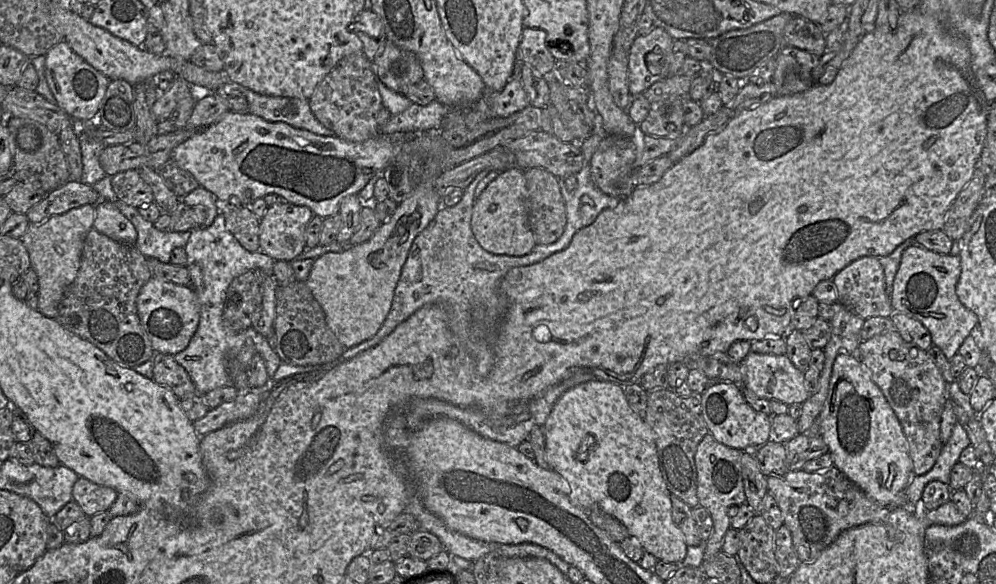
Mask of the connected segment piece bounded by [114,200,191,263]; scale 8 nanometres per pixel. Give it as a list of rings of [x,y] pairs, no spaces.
[[[116,200],[114,204],[135,226],[137,230],[135,246],[147,258],[152,257],[169,263],[171,251],[174,248],[185,248],[190,237],[190,230],[184,232],[160,231],[152,222],[141,216],[137,207],[130,206],[120,200]]]

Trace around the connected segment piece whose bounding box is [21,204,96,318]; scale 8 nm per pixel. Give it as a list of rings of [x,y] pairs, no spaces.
[[[85,204],[40,223],[30,223],[21,238],[29,253],[30,267],[38,276],[38,310],[49,318],[57,316],[65,289],[77,276],[84,239],[93,227],[95,214],[95,205]]]

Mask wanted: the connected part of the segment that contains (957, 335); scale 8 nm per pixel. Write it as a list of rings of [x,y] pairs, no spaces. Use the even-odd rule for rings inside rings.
[[[915,243],[908,247],[902,254],[900,266],[890,294],[891,305],[894,312],[907,315],[920,321],[929,330],[932,344],[939,347],[948,360],[958,353],[964,340],[978,324],[977,315],[967,309],[957,296],[956,286],[960,276],[961,261],[959,255],[939,254]]]

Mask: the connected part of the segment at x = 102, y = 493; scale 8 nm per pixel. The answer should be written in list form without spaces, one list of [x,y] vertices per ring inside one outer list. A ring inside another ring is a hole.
[[[79,477],[73,489],[73,500],[81,507],[87,517],[108,511],[118,496],[113,488],[96,484]]]

